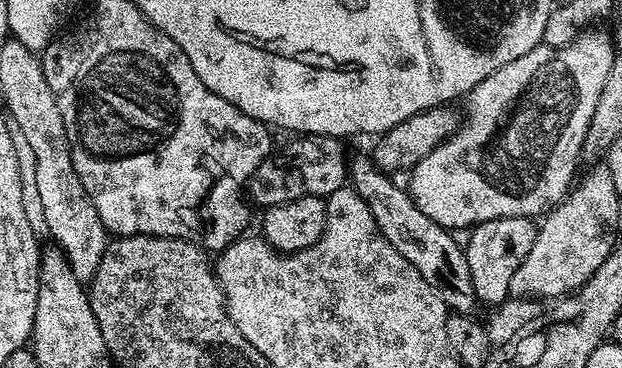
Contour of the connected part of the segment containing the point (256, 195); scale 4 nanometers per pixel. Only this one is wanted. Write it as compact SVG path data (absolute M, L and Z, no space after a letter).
M301 134L290 140L293 141L286 148L278 147L270 154L249 179L247 196L254 205L258 204L258 209L279 206L304 196L328 198L335 190L346 187L347 155L338 137Z

